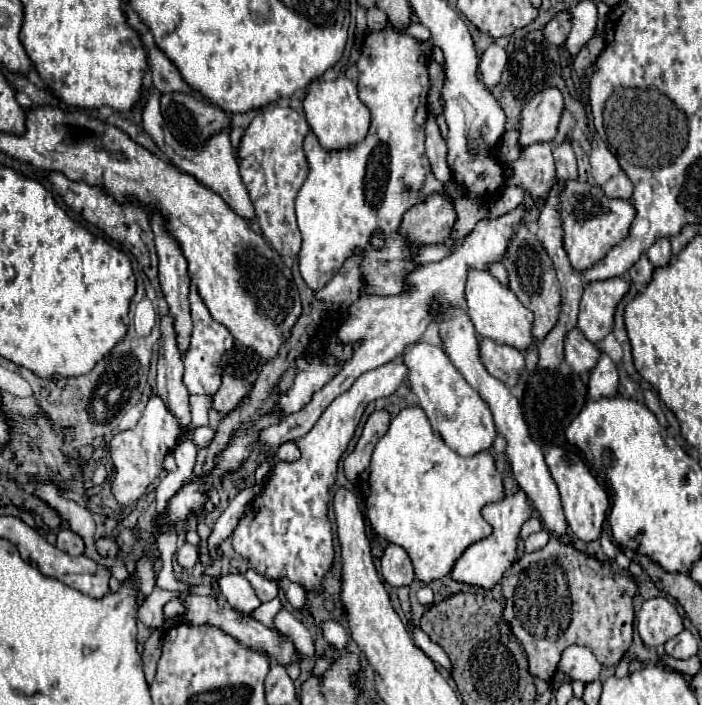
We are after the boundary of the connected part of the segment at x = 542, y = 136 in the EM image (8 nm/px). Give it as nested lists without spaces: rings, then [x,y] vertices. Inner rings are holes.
[[[556,88],[536,94],[520,114],[518,146],[526,148],[536,142],[552,142],[560,122],[562,106],[562,94]]]

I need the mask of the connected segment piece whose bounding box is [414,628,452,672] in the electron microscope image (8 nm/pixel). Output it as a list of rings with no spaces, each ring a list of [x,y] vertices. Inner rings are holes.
[[[414,628],[414,642],[434,664],[442,666],[446,672],[452,672],[452,664],[450,664],[450,658],[446,656],[446,652],[438,644],[430,642],[428,636],[420,628]]]

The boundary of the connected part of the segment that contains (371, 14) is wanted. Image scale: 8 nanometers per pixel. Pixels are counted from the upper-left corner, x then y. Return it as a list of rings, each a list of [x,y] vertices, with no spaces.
[[[368,8],[366,12],[366,26],[368,26],[368,32],[372,30],[382,30],[386,26],[386,14],[378,8]]]

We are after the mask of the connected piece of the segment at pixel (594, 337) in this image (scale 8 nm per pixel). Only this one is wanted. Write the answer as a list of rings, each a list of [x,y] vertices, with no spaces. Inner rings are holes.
[[[610,278],[602,282],[588,282],[580,300],[578,330],[590,342],[600,342],[614,324],[614,310],[628,292],[624,278]]]

